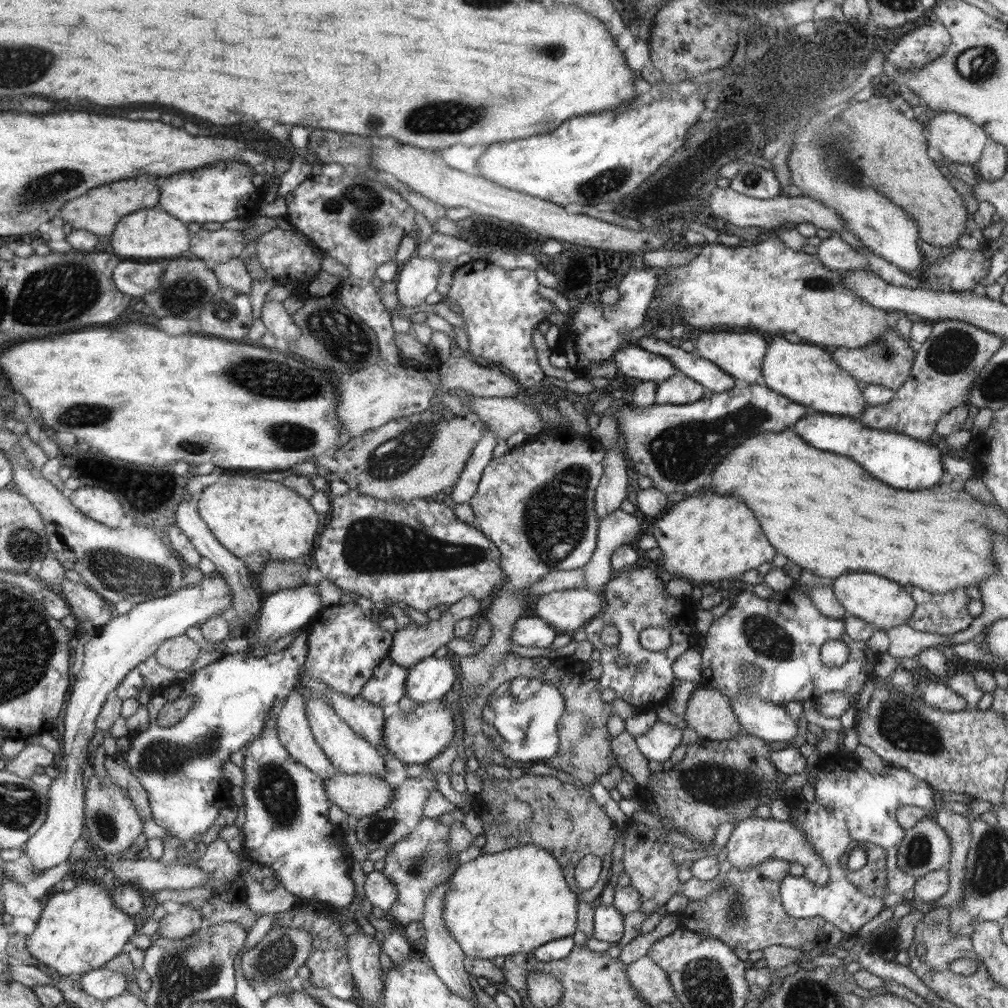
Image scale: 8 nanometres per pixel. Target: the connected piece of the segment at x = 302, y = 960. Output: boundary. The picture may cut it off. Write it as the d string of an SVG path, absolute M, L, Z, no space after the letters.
M279 926L271 928L268 934L254 947L244 951L241 969L250 986L270 986L282 981L290 981L297 974L296 970L308 962L310 951L313 948L312 933L305 929L286 928Z

